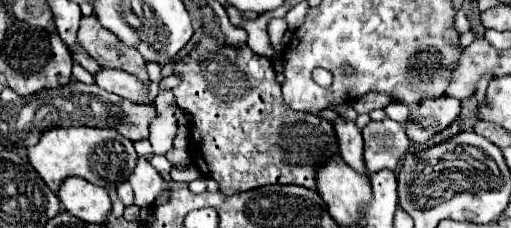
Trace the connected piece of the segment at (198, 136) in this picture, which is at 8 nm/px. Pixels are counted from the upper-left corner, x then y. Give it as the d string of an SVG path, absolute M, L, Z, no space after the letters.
M206 35L196 45L196 49L174 67L174 71L182 77L182 83L174 89L176 103L180 109L192 115L192 161L202 171L202 175L210 175L220 185L220 191L224 195L250 191L272 183L292 183L316 191L318 169L328 159L338 155L338 137L334 133L328 133L334 131L334 125L318 115L288 109L282 99L280 83L276 81L272 63L266 57L258 57L248 47L234 49L222 45Z

